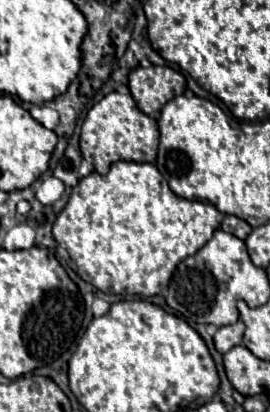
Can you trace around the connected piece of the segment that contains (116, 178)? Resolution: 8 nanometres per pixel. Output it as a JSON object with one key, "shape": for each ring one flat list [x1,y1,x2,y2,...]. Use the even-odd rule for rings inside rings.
{"shape":[[120,160,112,164,106,176,92,172,72,188,70,200,58,214,52,232,56,242,66,248,70,258,76,262,80,278,94,284,98,290,106,294,156,296,168,288,176,266,184,258,196,254,212,238,214,230,220,228,222,218,224,214,218,212,212,204,176,196,154,164]]}

